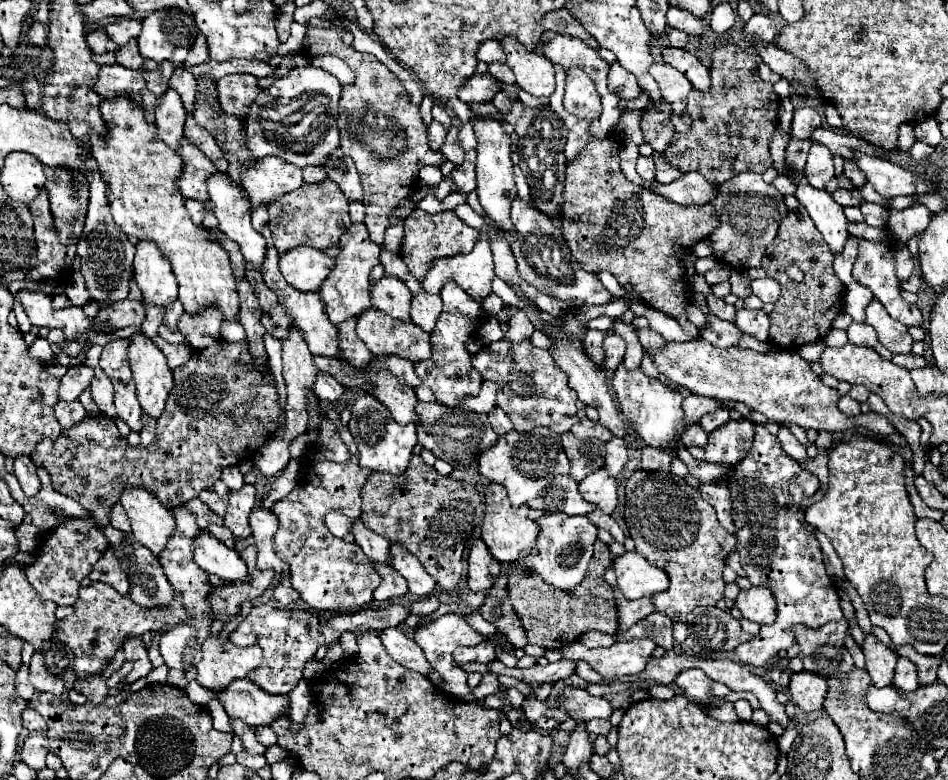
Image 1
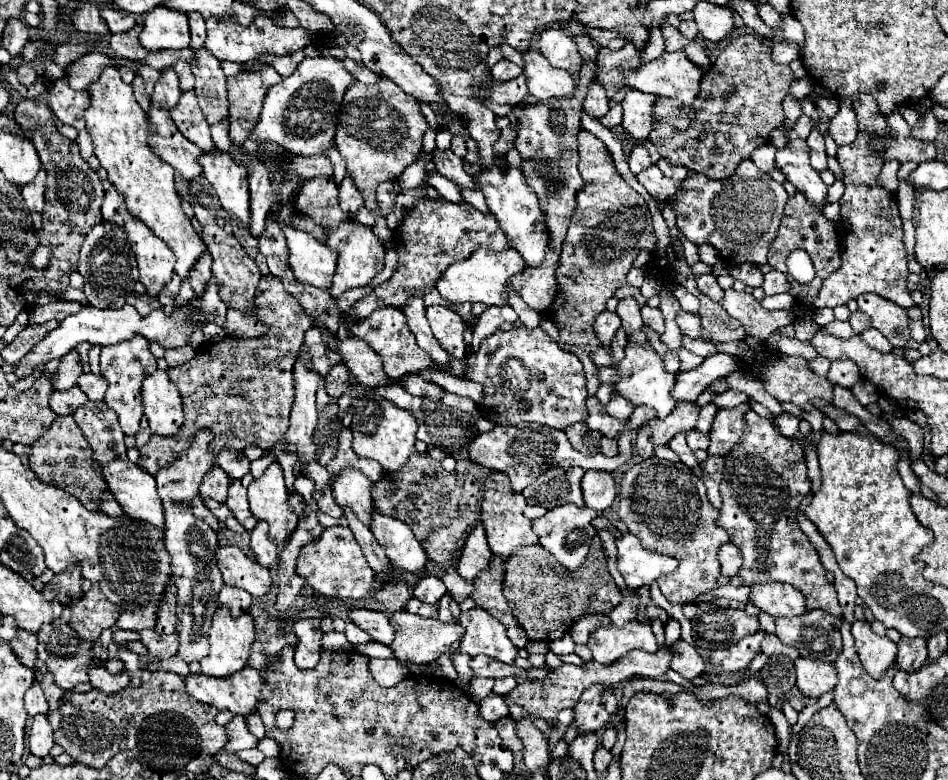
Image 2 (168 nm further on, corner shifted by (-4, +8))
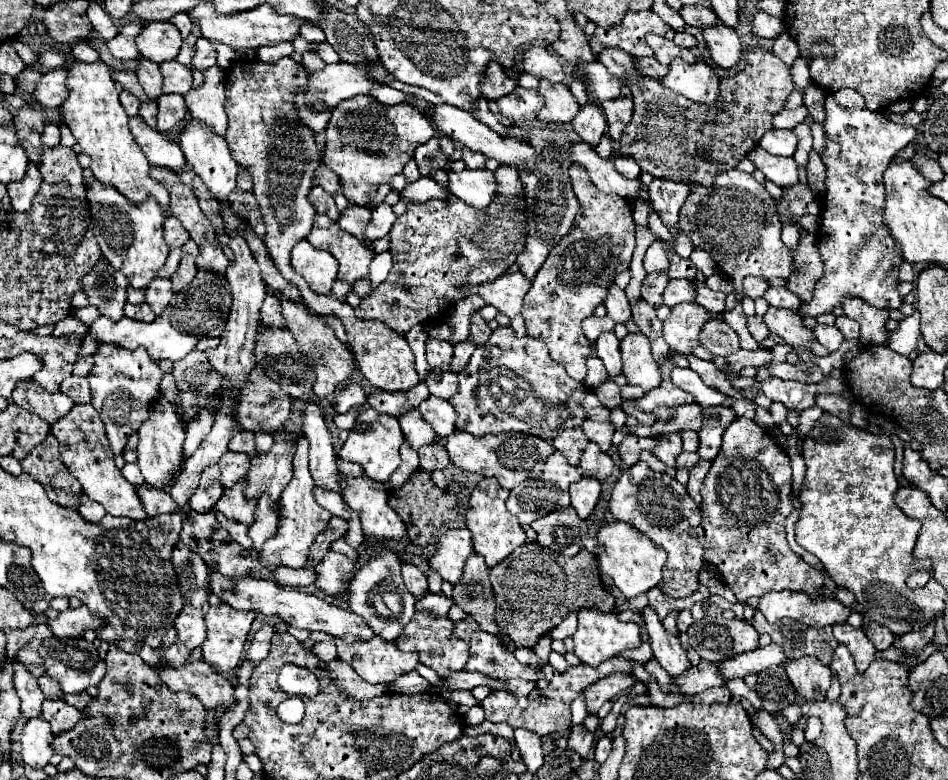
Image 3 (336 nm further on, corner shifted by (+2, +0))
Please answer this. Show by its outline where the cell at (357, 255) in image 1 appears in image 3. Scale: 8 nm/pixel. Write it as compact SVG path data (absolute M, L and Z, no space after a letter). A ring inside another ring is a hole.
M323 214L315 216L311 234L307 236L313 248L331 252L339 262L337 280L355 284L357 280L369 274L369 264L373 260L373 250L367 248L357 236L339 228L337 222L329 220Z

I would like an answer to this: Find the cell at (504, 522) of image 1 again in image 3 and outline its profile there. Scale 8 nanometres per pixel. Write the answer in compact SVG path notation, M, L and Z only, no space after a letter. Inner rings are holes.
M483 478L475 486L475 490L473 490L471 498L469 498L467 528L473 532L473 548L475 548L475 552L485 558L489 568L493 568L495 564L505 560L515 548L519 548L519 546L523 546L527 542L527 536L525 536L517 516L513 516L505 508L507 498L509 498L509 490L501 488L495 478Z

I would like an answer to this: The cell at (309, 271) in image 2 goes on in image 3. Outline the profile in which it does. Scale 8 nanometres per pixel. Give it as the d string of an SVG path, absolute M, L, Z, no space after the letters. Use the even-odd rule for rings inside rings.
M301 240L291 252L291 266L297 274L305 278L309 288L317 294L329 294L333 282L337 280L339 264L325 252L315 250L307 240Z

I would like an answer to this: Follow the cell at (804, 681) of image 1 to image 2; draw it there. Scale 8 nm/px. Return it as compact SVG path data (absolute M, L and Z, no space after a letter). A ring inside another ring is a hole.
M799 656L795 660L795 670L797 688L809 698L819 698L821 694L833 690L837 684L837 670L833 664Z

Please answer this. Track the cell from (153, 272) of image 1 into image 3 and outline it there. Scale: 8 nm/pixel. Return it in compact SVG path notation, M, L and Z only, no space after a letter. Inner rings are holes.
M99 180L85 182L85 186L91 206L93 232L103 256L111 260L113 268L123 270L133 288L147 288L157 278L157 272L165 266L169 254L169 246L163 240L165 216L161 214L159 204L155 204L155 200L147 200L147 204L141 208L135 208L135 204L127 204L127 198L115 192L115 188L101 184Z

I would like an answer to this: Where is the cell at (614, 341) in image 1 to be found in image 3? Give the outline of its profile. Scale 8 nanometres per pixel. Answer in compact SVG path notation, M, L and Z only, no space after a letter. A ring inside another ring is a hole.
M603 332L595 342L595 354L603 360L607 374L615 376L621 374L621 354L619 354L619 340L613 332Z

